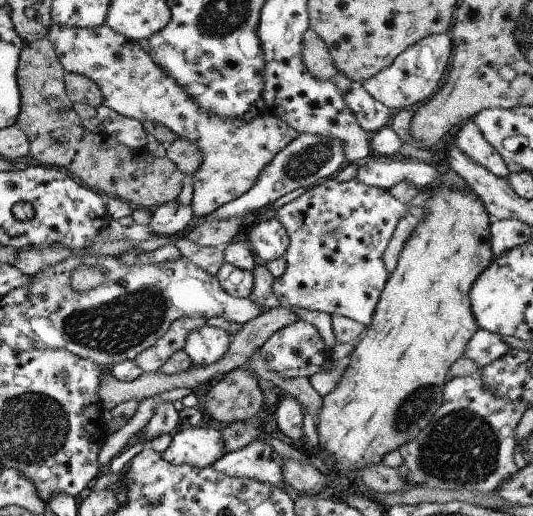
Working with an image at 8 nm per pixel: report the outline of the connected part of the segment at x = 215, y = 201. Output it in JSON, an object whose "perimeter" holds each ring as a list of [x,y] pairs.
{"perimeter":[[[51,24],[46,37],[53,45],[56,57],[65,73],[77,73],[92,80],[102,94],[102,104],[123,116],[137,119],[139,122],[149,120],[155,124],[167,126],[178,137],[195,144],[202,154],[202,161],[192,176],[192,198],[188,200],[192,216],[201,219],[216,211],[220,206],[239,198],[247,192],[263,167],[285,148],[298,134],[281,118],[262,111],[249,122],[223,119],[200,109],[186,92],[169,76],[166,75],[152,60],[151,57],[131,39],[117,34],[107,25],[92,29],[78,29],[71,26]]]}

